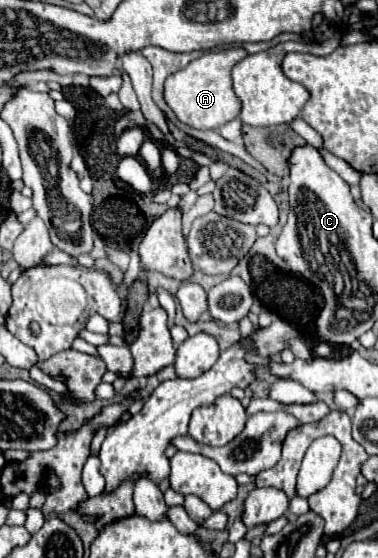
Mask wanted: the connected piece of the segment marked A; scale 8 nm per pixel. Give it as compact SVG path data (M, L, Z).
M233 47L223 51L209 51L191 61L185 69L173 73L165 81L165 101L177 115L177 119L193 129L217 129L231 119L239 117L241 103L235 97L231 85L231 69L245 57L245 49Z

